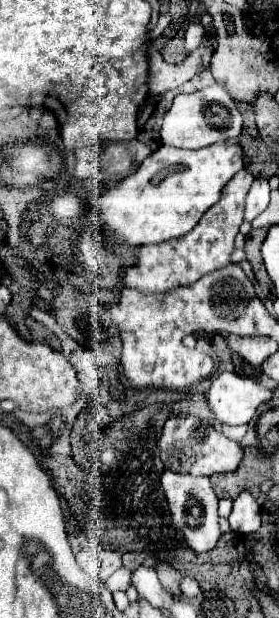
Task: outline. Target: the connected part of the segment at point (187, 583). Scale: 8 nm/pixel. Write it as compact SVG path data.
M184 576L184 579L182 579L180 589L182 589L182 595L186 595L188 599L194 599L194 597L198 597L202 593L200 587L198 587L198 582L188 576Z

